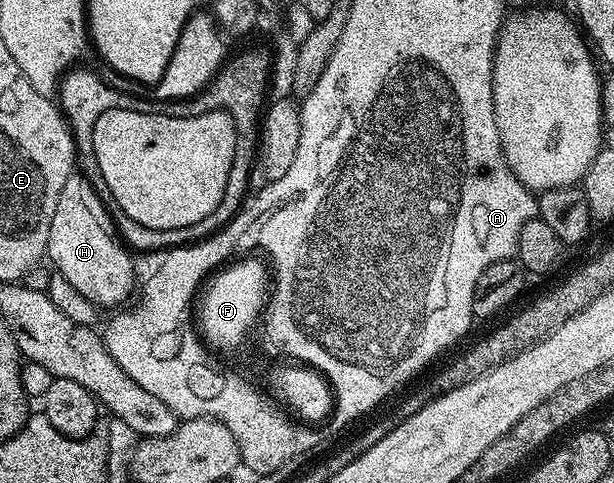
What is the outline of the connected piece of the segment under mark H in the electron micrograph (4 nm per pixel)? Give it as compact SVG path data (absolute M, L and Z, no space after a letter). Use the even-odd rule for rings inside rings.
M79 172L70 174L68 180L64 180L64 188L60 188L56 212L52 212L52 228L48 228L45 257L57 274L64 276L64 280L96 308L124 301L134 286L131 251L120 241L108 206Z

